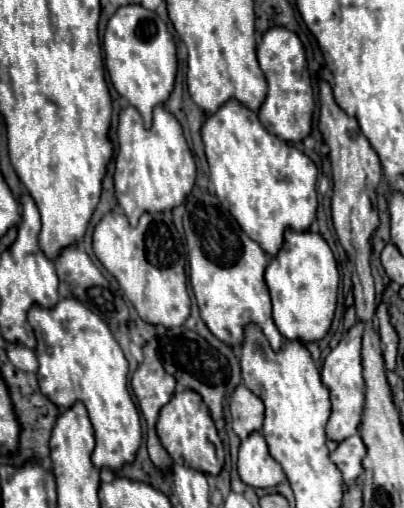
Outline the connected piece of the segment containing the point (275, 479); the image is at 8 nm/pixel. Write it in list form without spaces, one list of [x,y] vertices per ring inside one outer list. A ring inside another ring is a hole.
[[[252,433],[240,443],[238,473],[246,485],[260,489],[268,489],[284,481],[284,471],[270,457],[262,433]]]

